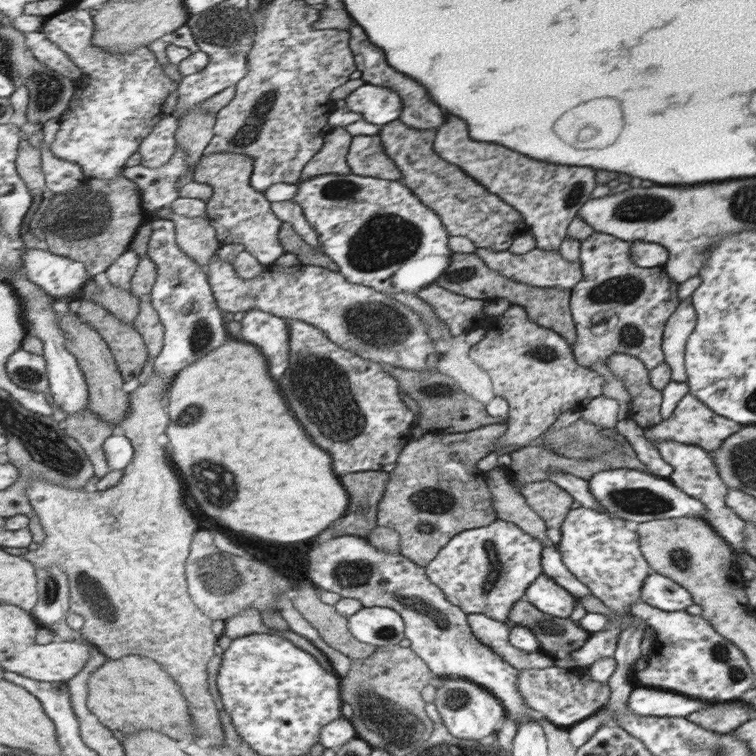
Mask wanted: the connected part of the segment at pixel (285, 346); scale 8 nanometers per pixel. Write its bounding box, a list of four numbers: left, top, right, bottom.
[240,309,290,378]

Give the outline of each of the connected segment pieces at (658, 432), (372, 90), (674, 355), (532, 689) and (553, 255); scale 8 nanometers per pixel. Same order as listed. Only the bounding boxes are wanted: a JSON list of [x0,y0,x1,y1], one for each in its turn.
[[643,392,742,456],[346,82,403,127],[664,297,697,382],[517,665,610,728],[475,247,583,290]]

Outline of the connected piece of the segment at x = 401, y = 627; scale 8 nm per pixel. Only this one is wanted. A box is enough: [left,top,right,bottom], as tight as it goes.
[347,607,405,647]

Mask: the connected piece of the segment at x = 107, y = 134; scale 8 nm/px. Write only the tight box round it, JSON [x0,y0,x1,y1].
[42,9,181,180]

